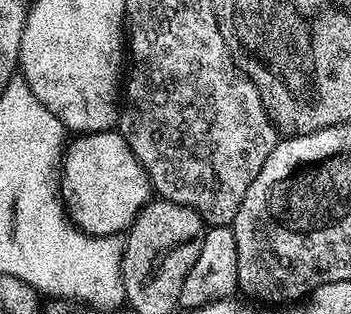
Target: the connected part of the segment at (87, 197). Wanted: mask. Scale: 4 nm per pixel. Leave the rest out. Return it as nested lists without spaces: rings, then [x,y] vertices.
[[[119,131],[85,133],[75,140],[67,146],[62,162],[62,189],[67,194],[69,216],[93,236],[123,234],[153,196],[148,172],[138,163]]]

